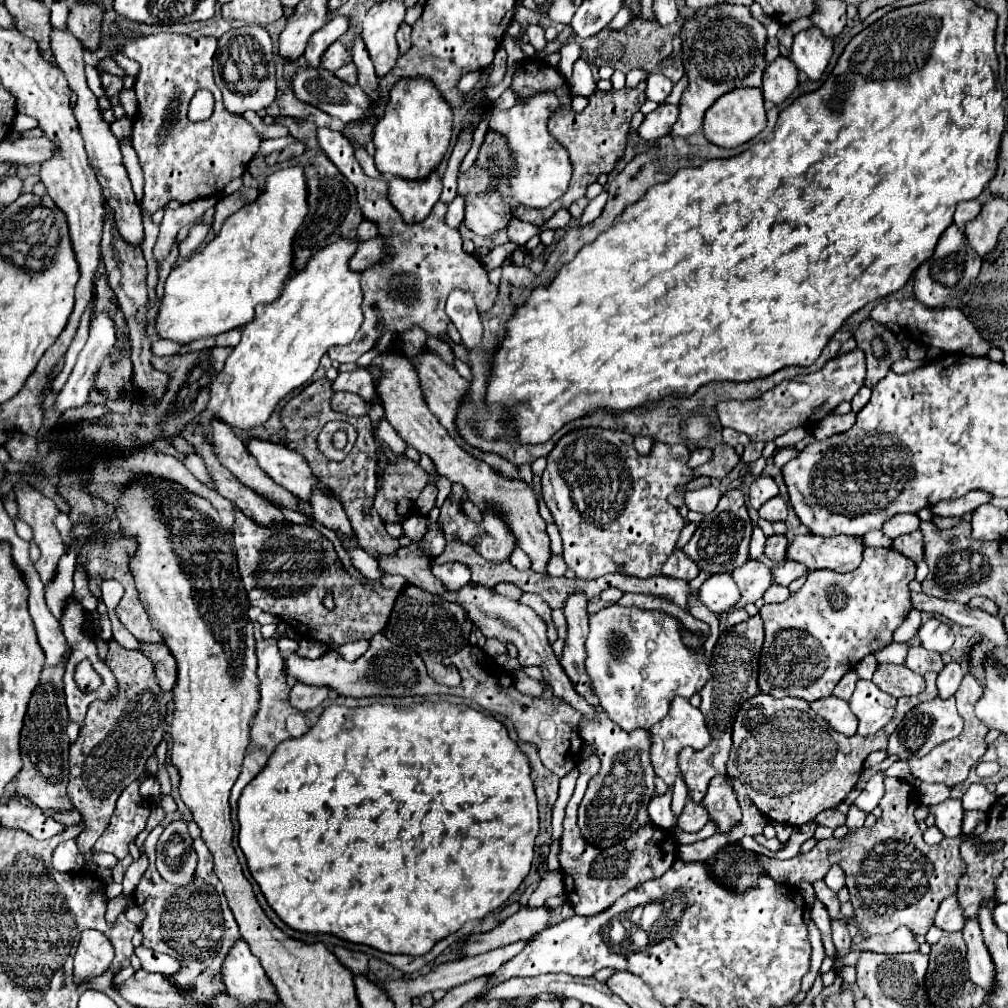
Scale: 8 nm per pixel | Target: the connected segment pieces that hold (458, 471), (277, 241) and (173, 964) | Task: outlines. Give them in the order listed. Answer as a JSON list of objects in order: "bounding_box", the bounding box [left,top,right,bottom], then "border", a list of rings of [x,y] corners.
[{"bounding_box":[373,353,551,573],"border":[[[381,353],[373,359],[373,363],[383,367],[385,371],[377,383],[377,393],[385,409],[385,419],[395,427],[401,439],[407,445],[415,447],[419,453],[427,453],[437,465],[439,475],[445,475],[449,481],[461,483],[479,509],[499,515],[509,525],[509,531],[515,535],[515,543],[529,555],[533,569],[539,573],[547,573],[545,567],[551,555],[551,541],[545,533],[545,521],[539,515],[537,499],[531,491],[531,485],[521,479],[505,479],[497,475],[487,463],[469,455],[449,437],[447,429],[435,419],[435,415],[425,405],[423,391],[419,391],[419,375],[415,371],[415,363],[411,363],[407,357],[399,357],[399,353]]]},{"bounding_box":[157,167,307,343],"border":[[[301,167],[279,169],[265,179],[265,189],[247,207],[239,209],[223,223],[219,235],[207,243],[199,253],[181,261],[165,279],[163,303],[157,315],[157,331],[165,339],[189,343],[199,337],[219,335],[235,327],[247,325],[259,303],[273,303],[279,299],[287,279],[293,273],[293,241],[297,229],[303,225],[307,215],[307,187]]]},{"bounding_box":[135,947,183,975],"border":[[[137,947],[135,955],[139,957],[141,967],[145,971],[157,971],[157,973],[163,973],[163,975],[171,975],[171,973],[177,973],[183,967],[183,963],[177,961],[175,957],[163,955],[163,953],[155,953],[155,951],[145,949],[145,947]]]}]

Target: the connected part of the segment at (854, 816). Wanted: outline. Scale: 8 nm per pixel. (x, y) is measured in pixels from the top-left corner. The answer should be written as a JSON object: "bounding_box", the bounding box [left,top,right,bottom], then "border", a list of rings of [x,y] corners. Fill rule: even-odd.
{"bounding_box":[847,803,867,831],"border":[[[853,803],[853,805],[849,807],[849,813],[847,813],[847,827],[849,827],[849,831],[853,831],[853,829],[857,829],[857,827],[863,827],[865,817],[867,817],[867,813]]]}

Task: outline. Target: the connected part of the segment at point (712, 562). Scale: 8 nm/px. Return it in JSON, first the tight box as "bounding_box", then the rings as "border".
{"bounding_box":[683,489,751,573],"border":[[[729,489],[721,497],[717,509],[703,517],[695,535],[683,547],[683,551],[699,565],[699,569],[707,573],[727,573],[747,561],[749,539],[751,539],[751,519],[745,507],[745,495],[741,489]]]}

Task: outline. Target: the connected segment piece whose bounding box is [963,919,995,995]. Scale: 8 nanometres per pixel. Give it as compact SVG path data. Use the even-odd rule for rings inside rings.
M977 919L967 921L967 925L963 927L963 937L967 943L969 977L975 985L983 987L987 995L991 995L991 991L995 991L995 967L993 967L991 953L983 943Z

